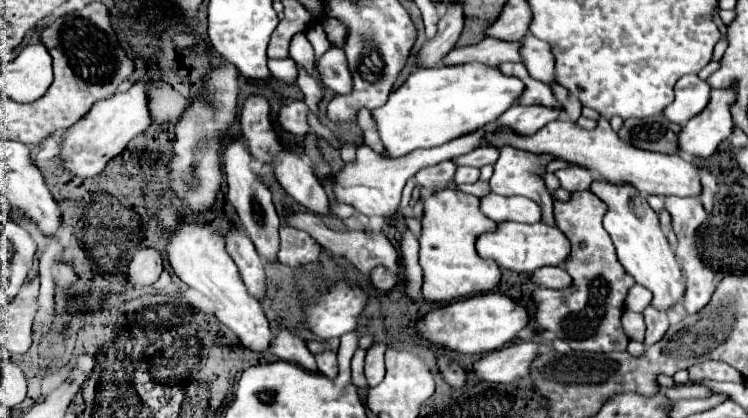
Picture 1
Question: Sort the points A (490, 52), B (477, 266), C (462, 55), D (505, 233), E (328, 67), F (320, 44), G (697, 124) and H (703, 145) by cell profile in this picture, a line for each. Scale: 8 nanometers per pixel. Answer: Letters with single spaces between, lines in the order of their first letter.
A C
B
D
E
F
G H

